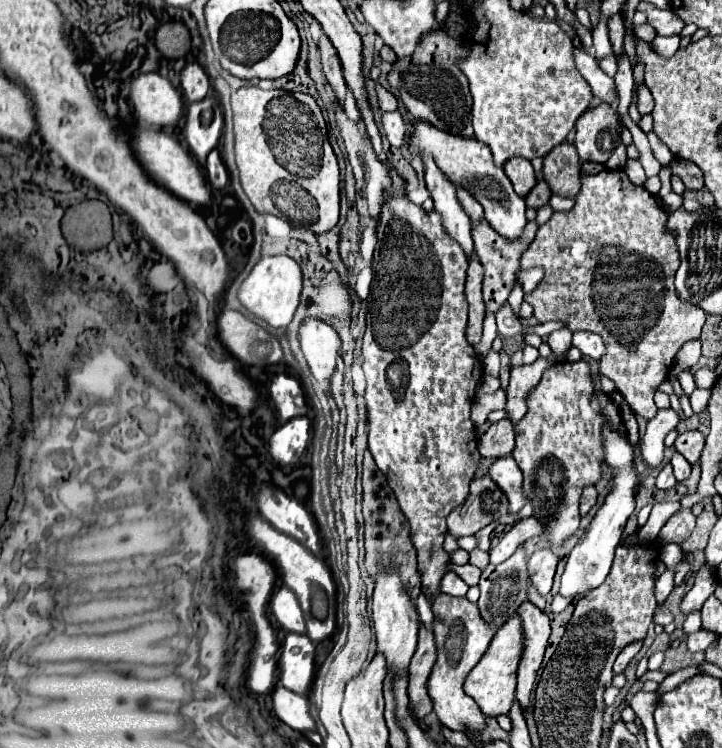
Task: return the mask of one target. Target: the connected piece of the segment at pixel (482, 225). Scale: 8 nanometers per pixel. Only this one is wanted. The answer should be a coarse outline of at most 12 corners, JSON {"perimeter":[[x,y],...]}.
{"perimeter":[[485,219],[471,227],[485,269],[487,311],[499,311],[515,285],[521,253],[539,225],[507,243]]}

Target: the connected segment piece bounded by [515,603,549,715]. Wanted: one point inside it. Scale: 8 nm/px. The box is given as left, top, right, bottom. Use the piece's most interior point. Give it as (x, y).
(536, 623)

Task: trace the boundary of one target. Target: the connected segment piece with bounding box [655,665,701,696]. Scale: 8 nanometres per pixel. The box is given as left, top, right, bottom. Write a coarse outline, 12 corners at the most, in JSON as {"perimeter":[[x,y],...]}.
{"perimeter":[[696,665],[669,674],[656,690],[658,696],[672,691],[701,671]]}

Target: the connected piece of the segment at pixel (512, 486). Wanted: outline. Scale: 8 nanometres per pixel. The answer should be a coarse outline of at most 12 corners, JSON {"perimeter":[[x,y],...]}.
{"perimeter":[[511,455],[497,459],[489,475],[509,499],[509,515],[527,503],[523,473]]}

